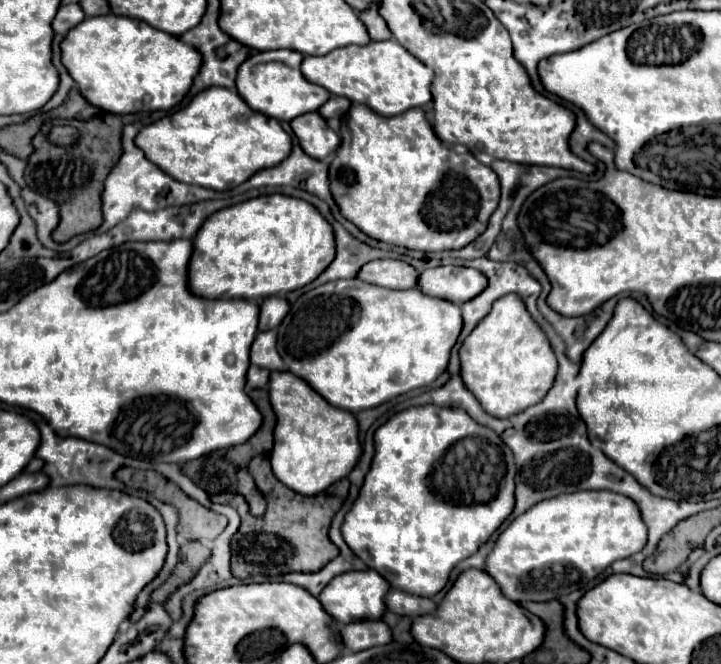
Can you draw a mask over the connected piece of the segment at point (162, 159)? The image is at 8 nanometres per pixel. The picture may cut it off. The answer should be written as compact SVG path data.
M224 87L200 91L188 107L144 127L134 143L144 155L170 177L214 191L238 187L256 171L274 167L290 153L290 137L278 119L266 117L246 105L246 101Z

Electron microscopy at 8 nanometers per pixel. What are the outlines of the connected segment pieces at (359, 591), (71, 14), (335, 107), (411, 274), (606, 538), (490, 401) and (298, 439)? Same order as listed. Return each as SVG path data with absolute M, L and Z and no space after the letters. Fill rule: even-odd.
M372 569L366 571L348 571L332 579L332 583L326 585L322 595L318 597L322 603L322 609L332 615L338 625L352 623L354 619L378 619L384 613L384 597L390 585Z
M64 5L56 13L56 17L52 21L52 29L54 29L54 33L64 35L68 29L78 25L82 19L84 19L84 13L78 5Z
M330 97L328 103L318 109L318 113L324 119L330 119L330 117L336 117L336 115L344 115L350 109L350 105L352 103L348 99L344 99L344 97Z
M378 259L366 263L356 277L386 289L412 289L418 281L418 271L398 259Z
M612 491L560 495L510 521L486 557L486 573L514 603L552 601L582 589L614 561L638 553L644 543L646 525L632 499Z
M510 293L506 297L500 297L492 305L490 313L464 339L458 355L460 355L460 377L462 377L464 385L466 385L466 389L470 393L474 393L474 397L478 399L482 409L488 415L494 415L494 417L510 417L510 415L516 415L522 409L542 401L546 391L554 383L556 367L558 367L556 365L556 357L552 353L552 347L550 347L546 335L532 321L532 317L526 311L522 299L518 295L514 295L514 293Z
M288 371L270 373L268 395L276 413L270 461L274 475L286 487L302 495L314 495L352 471L360 457L358 423L352 413L330 407L304 379Z

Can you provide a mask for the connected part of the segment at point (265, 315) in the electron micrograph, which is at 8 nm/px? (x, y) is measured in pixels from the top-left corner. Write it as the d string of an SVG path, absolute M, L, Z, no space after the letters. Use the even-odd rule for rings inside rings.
M268 297L260 305L260 319L258 319L258 331L270 331L278 327L278 323L284 319L286 311L290 309L288 301L284 297Z

